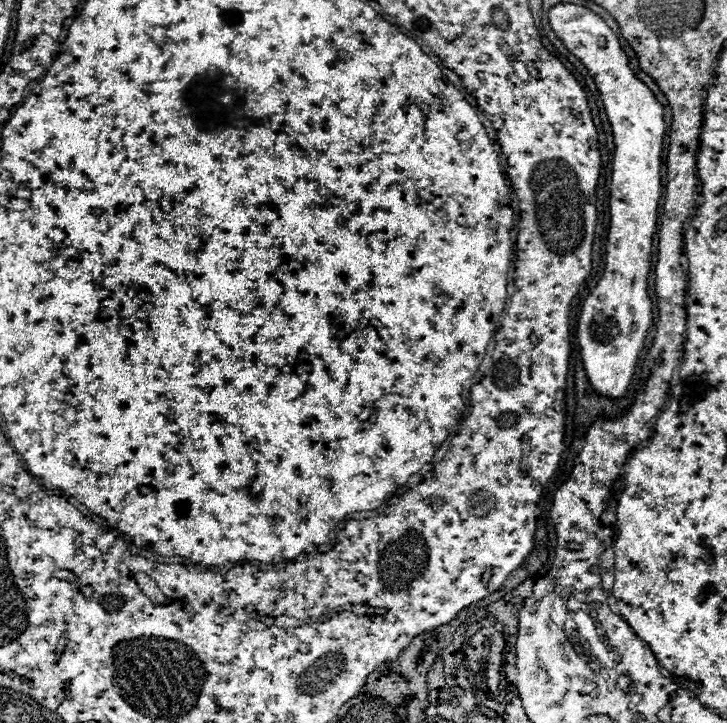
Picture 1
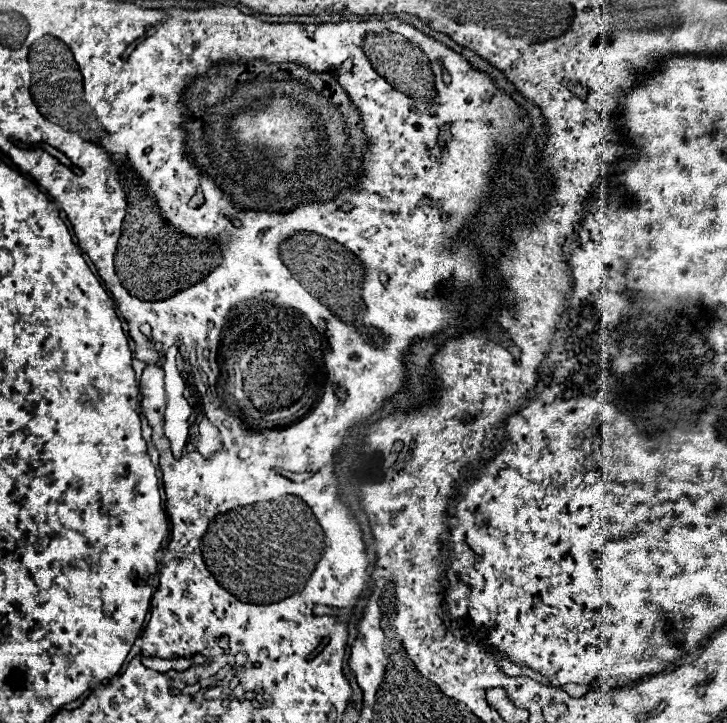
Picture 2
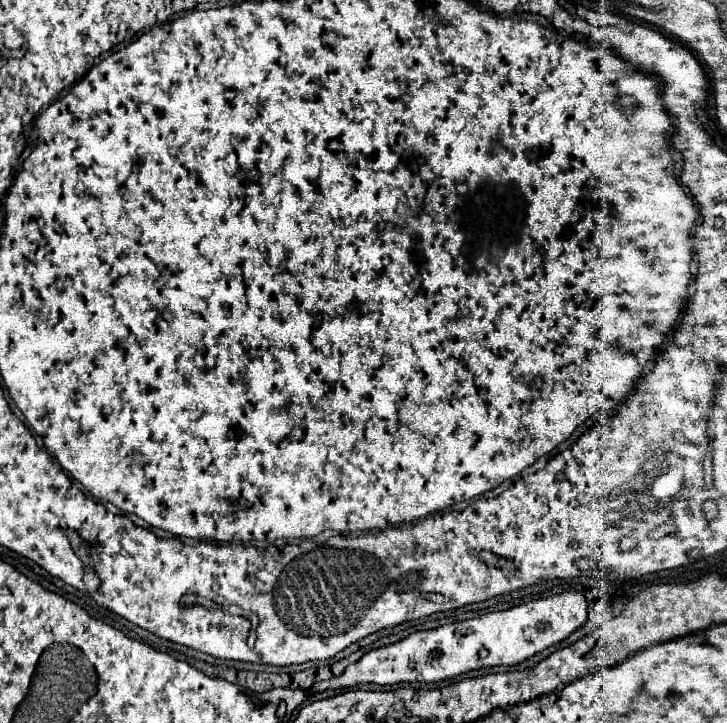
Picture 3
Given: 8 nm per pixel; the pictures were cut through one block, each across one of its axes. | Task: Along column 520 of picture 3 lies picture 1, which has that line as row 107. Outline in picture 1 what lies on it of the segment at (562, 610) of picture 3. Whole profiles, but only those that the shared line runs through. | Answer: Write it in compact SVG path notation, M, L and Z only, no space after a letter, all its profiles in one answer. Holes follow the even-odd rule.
M556 4L548 22L564 46L586 66L594 78L614 134L614 166L610 186L610 228L606 240L604 276L582 306L575 336L584 370L592 388L610 398L622 398L632 380L638 354L652 326L652 302L648 296L648 272L652 238L662 194L660 156L666 132L664 110L650 88L628 68L628 58L616 34L592 10L576 4Z

